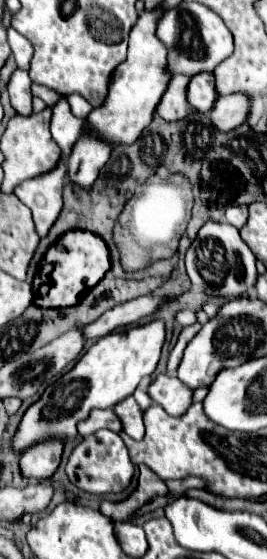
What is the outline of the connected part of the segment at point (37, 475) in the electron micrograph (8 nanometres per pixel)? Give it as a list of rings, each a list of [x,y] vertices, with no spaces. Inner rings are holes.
[[[52,437],[52,441],[40,441],[40,445],[32,445],[32,449],[26,449],[26,453],[20,459],[22,475],[26,479],[38,479],[38,481],[50,479],[60,465],[62,447],[64,441]]]

